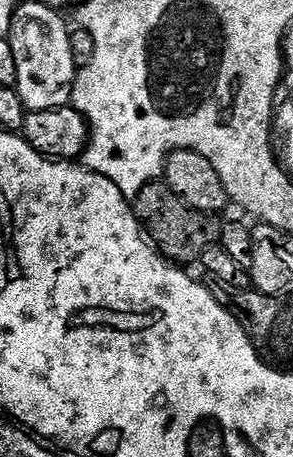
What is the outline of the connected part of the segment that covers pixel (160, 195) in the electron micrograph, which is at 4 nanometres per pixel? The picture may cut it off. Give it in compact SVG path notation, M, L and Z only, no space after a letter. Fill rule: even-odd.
M164 181L148 183L140 193L133 196L132 206L134 216L142 224L143 232L151 244L156 248L163 259L175 265L187 265L186 263L197 264L201 260L202 254L210 247L215 246L221 240L223 224L217 223L219 220L212 215L205 215L202 211L192 209Z

